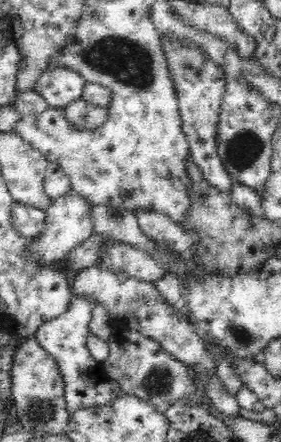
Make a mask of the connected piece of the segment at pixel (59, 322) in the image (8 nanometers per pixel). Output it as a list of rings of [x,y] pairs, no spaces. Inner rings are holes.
[[[73,294],[69,309],[51,321],[43,322],[43,325],[37,328],[33,336],[39,345],[55,358],[63,376],[66,410],[71,416],[79,409],[85,409],[85,407],[107,405],[109,401],[113,401],[115,397],[124,393],[117,381],[103,369],[102,362],[91,356],[86,344],[87,336],[90,334],[89,321],[93,317],[95,307],[96,302],[92,299],[84,299]]]

